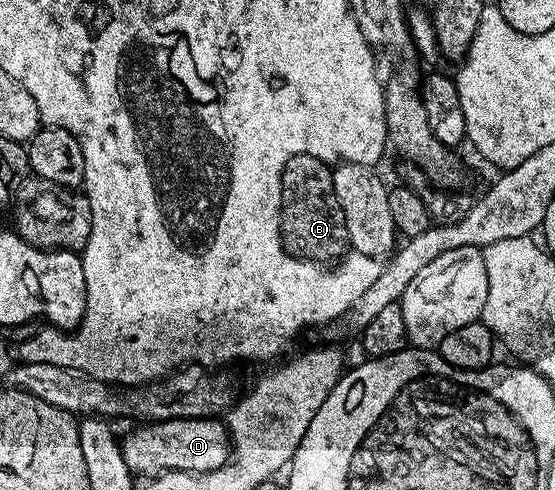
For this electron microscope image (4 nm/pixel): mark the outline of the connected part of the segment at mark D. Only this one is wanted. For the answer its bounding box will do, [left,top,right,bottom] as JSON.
[121,418,231,474]

